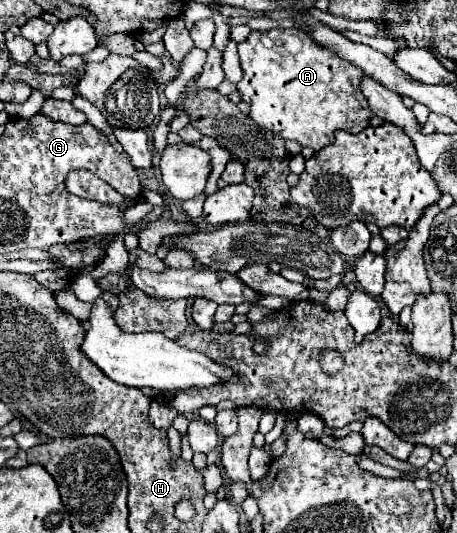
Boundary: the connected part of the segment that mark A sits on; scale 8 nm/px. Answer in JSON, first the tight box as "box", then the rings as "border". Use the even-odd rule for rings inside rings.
{"box":[238,29,374,151],"border":[[[300,29],[252,31],[250,37],[238,45],[238,55],[244,71],[244,77],[238,83],[238,91],[242,101],[250,105],[250,119],[258,127],[272,131],[286,141],[290,139],[302,147],[320,151],[334,141],[334,131],[346,129],[350,133],[360,133],[370,125],[370,119],[374,117],[372,109],[368,107],[368,99],[360,91],[360,69],[340,61],[340,57],[332,57],[328,49],[320,49],[320,45],[308,41],[308,35]]]}

